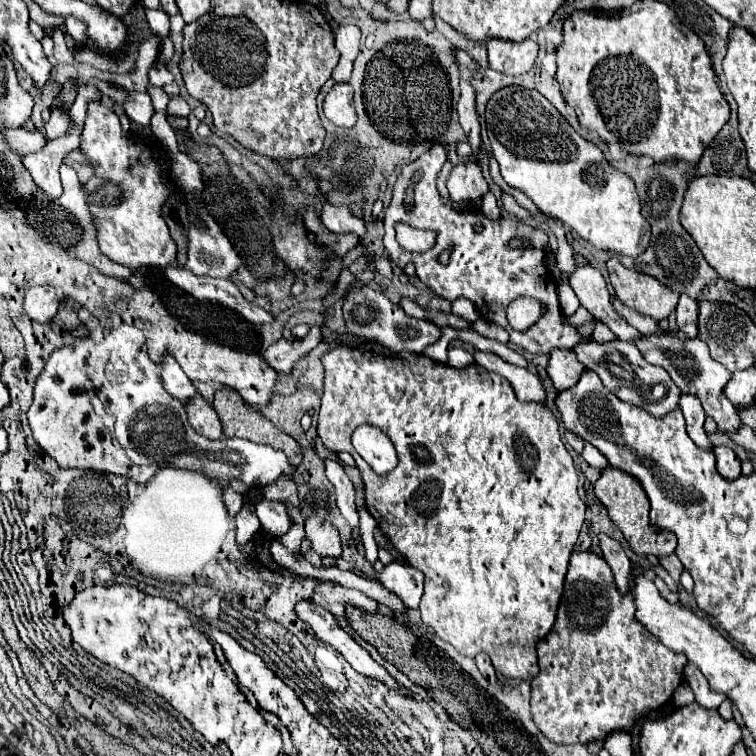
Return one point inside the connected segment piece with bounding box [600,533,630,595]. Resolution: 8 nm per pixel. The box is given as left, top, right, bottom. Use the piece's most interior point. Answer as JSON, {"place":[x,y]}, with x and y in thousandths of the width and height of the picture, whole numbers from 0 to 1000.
{"place":[812,734]}

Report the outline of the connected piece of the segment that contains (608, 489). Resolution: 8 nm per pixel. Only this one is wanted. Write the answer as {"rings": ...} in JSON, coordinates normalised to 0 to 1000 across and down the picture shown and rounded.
{"rings":[[[802,618],[802,620],[796,620],[796,628],[786,642],[786,652],[794,660],[794,665],[804,673],[807,687],[820,697],[828,716],[839,726],[839,731],[868,734],[868,737],[878,737],[878,734],[892,731],[894,708],[889,702],[884,702],[884,700],[870,702],[868,694],[860,694],[860,665],[854,660],[854,652],[849,649],[847,636],[839,634],[839,628],[825,626],[820,620],[815,620],[815,618]]]}

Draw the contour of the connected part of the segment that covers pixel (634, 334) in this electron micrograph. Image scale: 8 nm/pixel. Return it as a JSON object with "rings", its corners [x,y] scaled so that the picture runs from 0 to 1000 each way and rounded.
{"rings":[[[765,353],[754,366],[751,366],[759,388],[767,396],[767,403],[775,406],[783,419],[788,419],[791,425],[802,427],[812,443],[820,451],[828,454],[839,454],[839,448],[844,448],[844,438],[839,433],[833,433],[810,406],[807,398],[807,388],[804,388],[804,377],[796,366],[796,361],[788,353]]]}

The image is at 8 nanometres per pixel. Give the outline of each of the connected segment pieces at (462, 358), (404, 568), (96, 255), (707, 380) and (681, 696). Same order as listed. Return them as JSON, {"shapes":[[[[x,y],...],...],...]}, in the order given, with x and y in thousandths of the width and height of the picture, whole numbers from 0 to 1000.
{"shapes":[[[[603,459],[603,462],[595,462],[593,464],[593,483],[598,483],[598,485],[619,485],[619,483],[624,483],[627,480],[627,472],[616,464],[616,462],[611,462],[611,459]]],[[[516,745],[508,755],[496,757],[503,771],[521,787],[526,787],[537,803],[550,806],[561,779],[558,755],[537,747],[537,745]]],[[[116,295],[114,303],[111,303],[111,311],[108,316],[103,319],[103,327],[101,327],[101,337],[114,345],[116,351],[124,351],[132,361],[138,364],[146,364],[146,366],[153,366],[159,372],[172,372],[177,358],[143,343],[135,332],[132,332],[132,324],[130,324],[130,303],[127,303],[127,295]]],[[[849,446],[847,451],[841,451],[841,459],[847,462],[847,467],[852,470],[854,478],[881,488],[902,520],[926,525],[934,549],[939,549],[950,560],[952,570],[966,573],[966,570],[976,567],[979,557],[974,549],[974,538],[958,522],[958,512],[968,501],[968,493],[939,472],[934,454],[929,454],[926,448],[902,451],[899,446]]],[[[899,906],[899,909],[892,914],[889,927],[892,927],[892,933],[894,933],[894,935],[913,933],[913,930],[918,930],[918,917],[915,917],[915,911],[913,911],[910,906]]]]}

